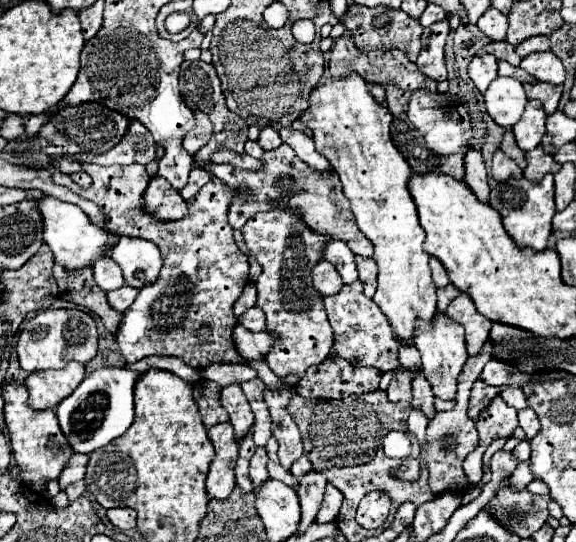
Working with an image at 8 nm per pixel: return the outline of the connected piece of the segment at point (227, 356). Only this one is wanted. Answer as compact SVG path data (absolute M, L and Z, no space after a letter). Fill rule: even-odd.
M84 163L82 166L83 171L93 179L89 189L77 187L71 181L71 177L59 173L57 169L53 169L53 183L65 185L73 193L77 193L85 199L91 199L105 215L105 227L113 235L129 235L129 237L141 237L141 239L153 241L159 247L161 257L163 257L163 267L161 267L159 279L141 287L139 295L133 301L133 305L129 307L129 311L123 313L123 319L121 319L121 325L117 331L117 345L119 345L119 351L125 357L125 361L135 363L135 361L149 357L149 355L171 355L171 357L181 357L187 365L191 365L195 369L205 369L213 363L247 363L247 359L237 353L233 339L231 339L233 327L237 323L237 319L233 315L233 303L237 301L245 283L249 281L247 255L243 255L239 251L239 247L233 239L233 229L227 223L227 209L233 199L233 189L229 189L219 179L211 179L199 191L199 195L189 201L189 213L181 221L163 223L163 221L151 219L149 215L145 215L141 211L141 195L149 183L149 175L143 165L101 167L101 165L93 163ZM201 325L211 325L211 331L213 331L211 341L205 345L199 345L195 339L195 331Z

